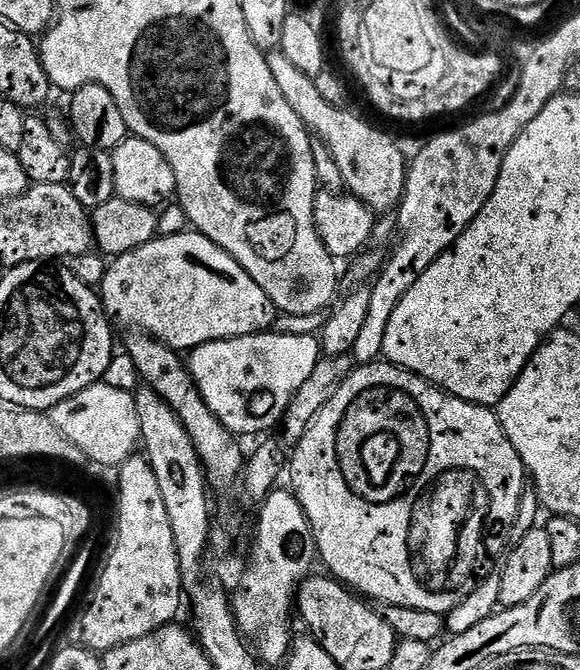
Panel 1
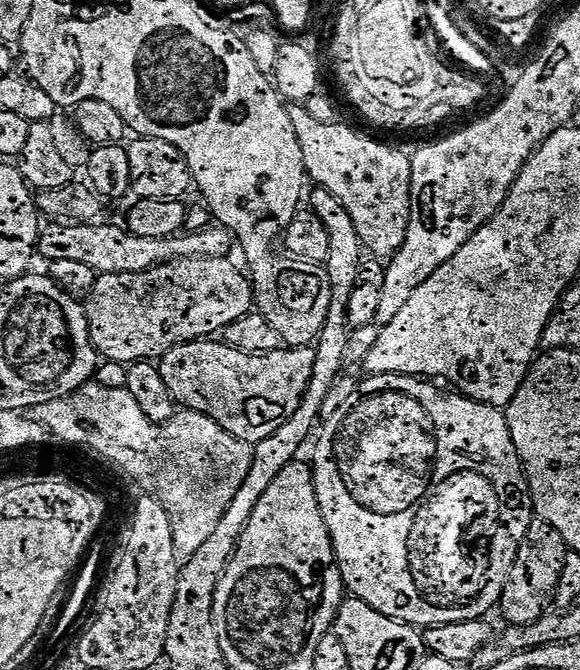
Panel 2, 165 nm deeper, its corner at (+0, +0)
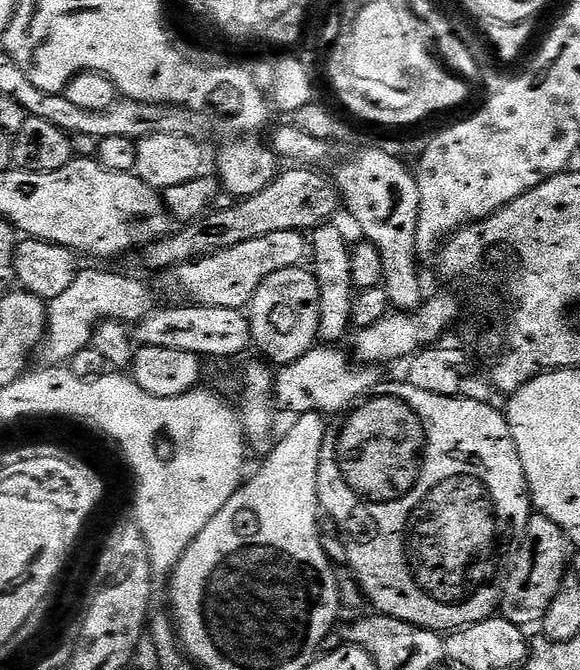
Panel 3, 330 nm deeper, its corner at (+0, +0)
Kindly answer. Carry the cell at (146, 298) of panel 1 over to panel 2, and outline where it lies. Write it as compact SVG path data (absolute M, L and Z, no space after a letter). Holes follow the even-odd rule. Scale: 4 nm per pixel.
M224 257L176 259L159 264L148 271L137 274L101 273L94 289L84 302L87 314L91 342L97 353L109 362L122 365L159 360L172 348L196 339L207 339L221 333L239 318L246 317L253 311L255 296L249 277Z

